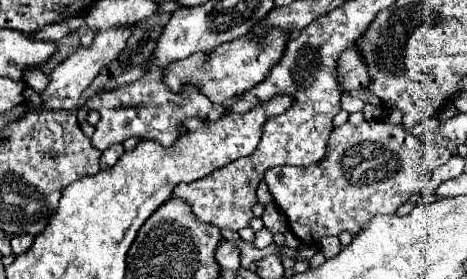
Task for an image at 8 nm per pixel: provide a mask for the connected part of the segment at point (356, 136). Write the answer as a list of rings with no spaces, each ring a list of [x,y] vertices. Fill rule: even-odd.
[[[363,121],[361,125],[345,123],[333,129],[327,143],[327,153],[319,163],[313,163],[309,167],[293,167],[293,165],[273,167],[271,171],[265,173],[265,181],[269,185],[273,201],[287,217],[289,229],[303,243],[315,243],[325,235],[339,235],[341,231],[357,235],[359,229],[363,229],[363,225],[371,221],[375,215],[395,213],[397,207],[409,201],[413,195],[420,195],[421,185],[427,179],[431,179],[433,171],[439,165],[447,163],[449,159],[451,151],[445,147],[443,139],[419,141],[403,127],[391,127],[389,123],[377,123],[377,121]]]

